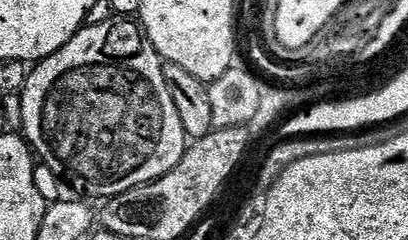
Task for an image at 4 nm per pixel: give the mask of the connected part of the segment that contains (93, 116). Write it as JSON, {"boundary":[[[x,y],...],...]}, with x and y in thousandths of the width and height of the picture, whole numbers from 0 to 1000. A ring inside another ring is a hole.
{"boundary":[[[282,71],[245,104],[211,104],[137,221],[81,283],[54,396],[64,413],[113,413],[103,463],[83,463],[66,504],[71,592],[96,650],[123,675],[142,729],[194,746],[221,813],[277,821],[326,779],[402,738],[451,654],[461,567],[431,463],[431,421],[412,388],[402,250],[326,75]]]}

